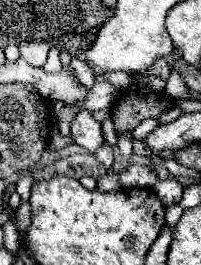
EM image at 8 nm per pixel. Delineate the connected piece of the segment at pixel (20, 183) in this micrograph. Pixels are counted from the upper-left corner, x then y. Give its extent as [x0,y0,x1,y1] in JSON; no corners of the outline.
[17,174,33,202]

